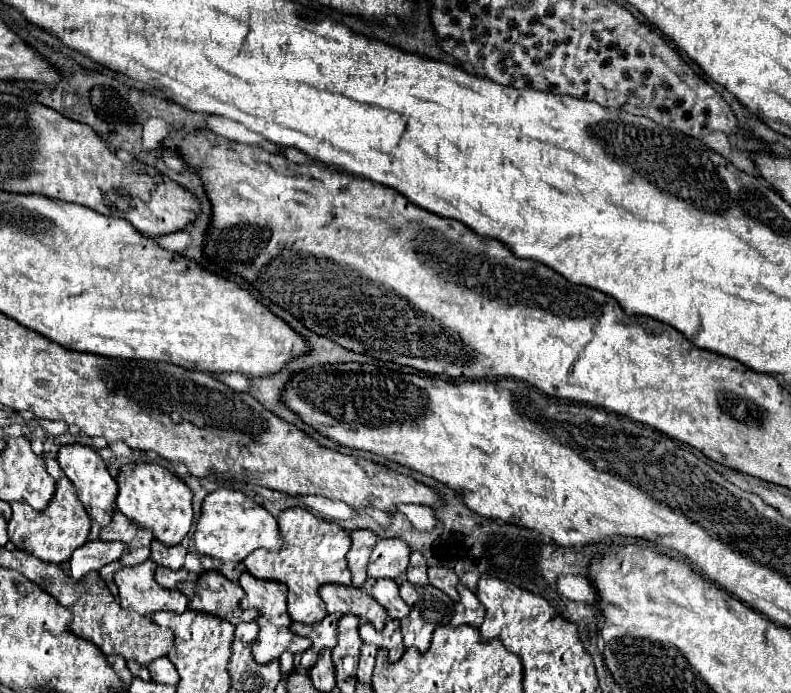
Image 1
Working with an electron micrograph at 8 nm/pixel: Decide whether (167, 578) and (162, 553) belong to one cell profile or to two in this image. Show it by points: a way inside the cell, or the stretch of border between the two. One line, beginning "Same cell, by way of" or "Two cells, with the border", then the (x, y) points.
Two cells, with the border (157, 566), (164, 566), (173, 570), (183, 568)

